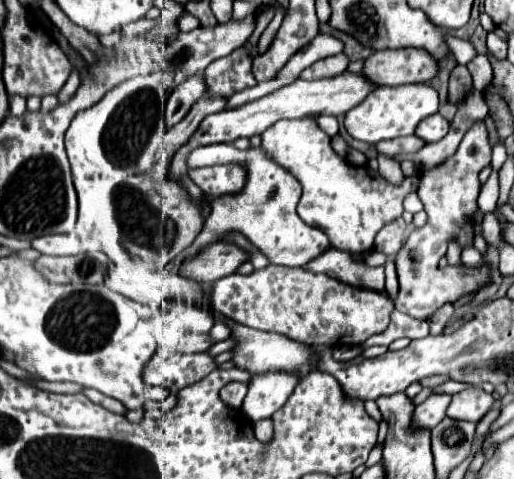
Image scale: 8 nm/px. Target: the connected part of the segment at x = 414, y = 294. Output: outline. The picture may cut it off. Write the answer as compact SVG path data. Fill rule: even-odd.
M482 121L474 123L472 129L464 135L458 151L446 159L442 165L428 169L420 175L418 197L424 203L424 211L428 213L428 221L424 227L414 229L398 255L394 257L396 273L400 281L400 293L396 299L396 309L414 317L414 319L430 319L436 309L444 303L456 303L460 297L478 293L490 281L490 265L484 261L482 267L438 267L438 261L446 255L446 247L450 237L456 237L464 247L474 239L474 213L478 209L476 199L480 193L478 173L490 165L492 149L488 145L488 133Z

